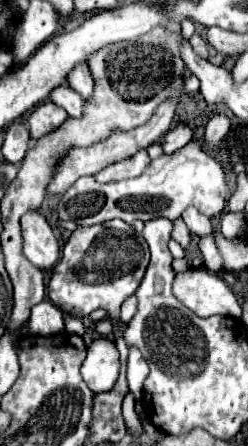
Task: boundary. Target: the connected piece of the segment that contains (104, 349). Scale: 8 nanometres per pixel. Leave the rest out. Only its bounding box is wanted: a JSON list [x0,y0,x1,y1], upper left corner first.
[82,338,120,392]

